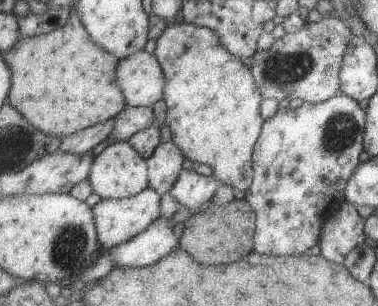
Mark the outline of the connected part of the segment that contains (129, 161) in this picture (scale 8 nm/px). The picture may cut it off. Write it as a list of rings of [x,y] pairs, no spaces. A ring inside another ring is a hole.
[[[128,141],[114,142],[96,156],[90,178],[94,193],[101,199],[125,199],[149,188],[148,161]]]

